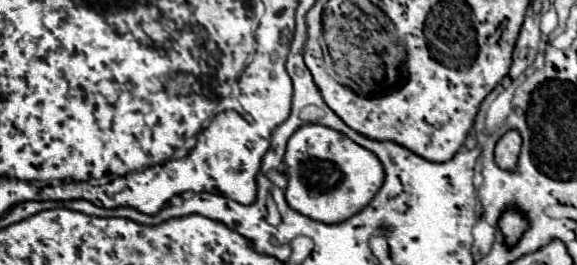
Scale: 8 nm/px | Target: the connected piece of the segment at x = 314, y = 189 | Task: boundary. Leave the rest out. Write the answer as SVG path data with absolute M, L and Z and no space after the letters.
M306 124L290 136L284 164L288 178L284 196L288 206L322 224L344 222L358 214L384 182L384 168L370 150L322 124Z

